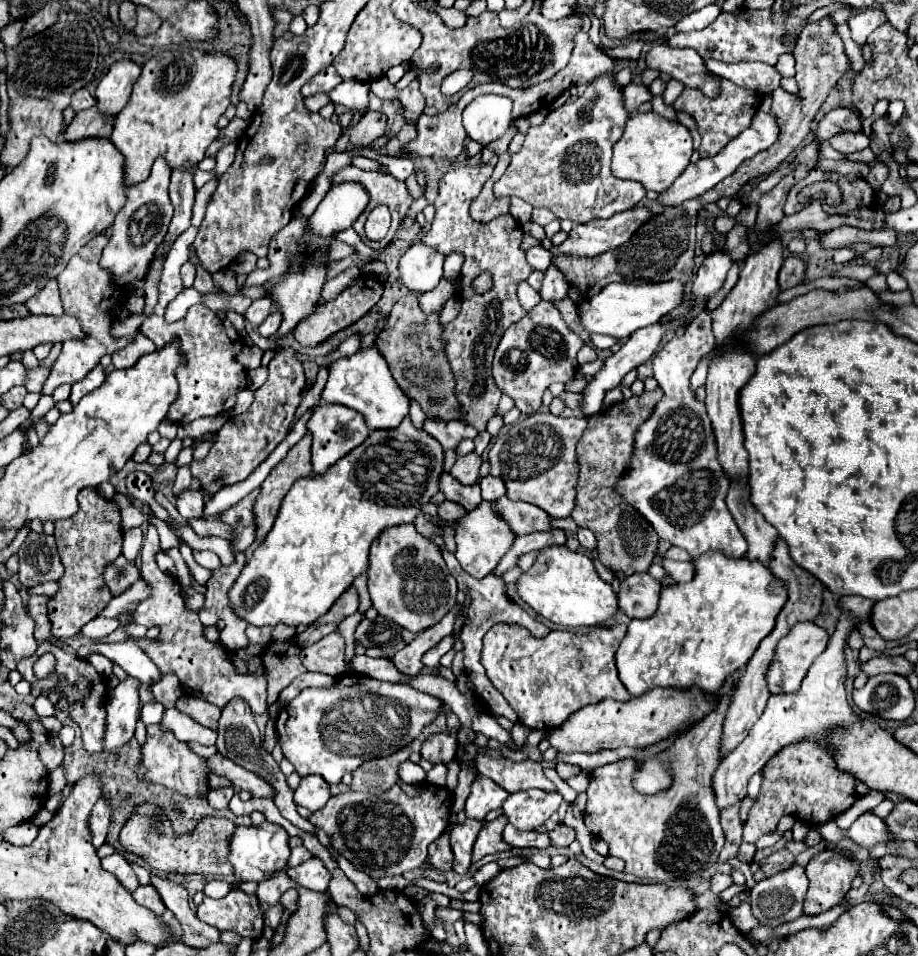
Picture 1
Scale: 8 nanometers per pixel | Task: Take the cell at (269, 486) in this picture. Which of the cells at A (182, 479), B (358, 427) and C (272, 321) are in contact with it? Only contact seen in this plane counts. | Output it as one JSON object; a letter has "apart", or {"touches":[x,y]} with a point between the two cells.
{"A":"apart","B":{"touches":[310,451]},"C":"apart"}

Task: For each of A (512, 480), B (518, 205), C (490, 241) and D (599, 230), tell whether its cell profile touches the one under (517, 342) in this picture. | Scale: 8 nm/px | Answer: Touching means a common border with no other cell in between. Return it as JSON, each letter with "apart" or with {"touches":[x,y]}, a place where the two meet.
{"A":{"touches":[532,413]},"B":"apart","C":{"touches":[494,353]},"D":"apart"}

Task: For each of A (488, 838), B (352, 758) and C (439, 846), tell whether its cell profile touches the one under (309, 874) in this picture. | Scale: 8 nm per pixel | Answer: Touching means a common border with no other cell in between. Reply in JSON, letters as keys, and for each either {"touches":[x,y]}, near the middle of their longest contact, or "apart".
{"A":"apart","B":"apart","C":"apart"}

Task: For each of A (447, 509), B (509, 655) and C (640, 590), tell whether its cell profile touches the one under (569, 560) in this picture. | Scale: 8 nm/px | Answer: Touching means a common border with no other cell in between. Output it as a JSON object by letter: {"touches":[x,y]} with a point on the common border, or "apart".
{"A":"apart","B":{"touches":[572,629]},"C":{"touches":[617,602]}}

